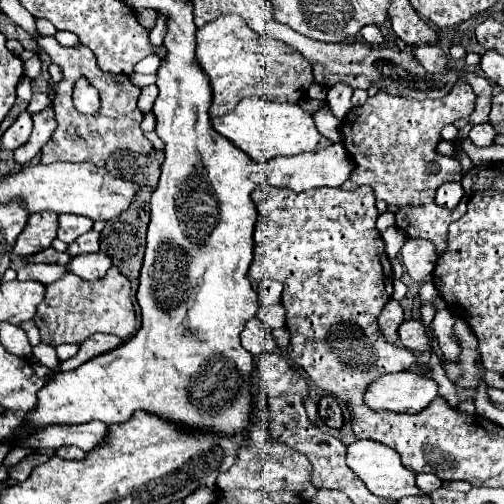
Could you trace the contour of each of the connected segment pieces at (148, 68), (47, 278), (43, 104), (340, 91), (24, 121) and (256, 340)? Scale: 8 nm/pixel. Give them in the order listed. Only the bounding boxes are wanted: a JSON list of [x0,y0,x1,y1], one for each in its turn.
[[135,56,161,74],[17,264,67,286],[27,94,49,114],[327,84,353,120],[3,112,33,150],[241,318,277,356]]

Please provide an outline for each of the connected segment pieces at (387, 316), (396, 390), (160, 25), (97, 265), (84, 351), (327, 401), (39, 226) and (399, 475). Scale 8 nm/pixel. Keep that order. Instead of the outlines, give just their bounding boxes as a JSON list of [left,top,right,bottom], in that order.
[[377,298,403,342],[365,372,439,414],[149,14,169,44],[69,254,111,280],[59,334,123,372],[319,396,343,430],[13,212,57,256],[347,440,421,500]]

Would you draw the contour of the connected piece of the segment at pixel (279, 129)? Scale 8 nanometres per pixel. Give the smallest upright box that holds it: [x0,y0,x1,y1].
[213,96,321,162]

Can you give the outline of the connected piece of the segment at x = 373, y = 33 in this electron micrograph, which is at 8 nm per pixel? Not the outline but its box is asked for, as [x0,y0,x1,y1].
[360,25,384,44]

